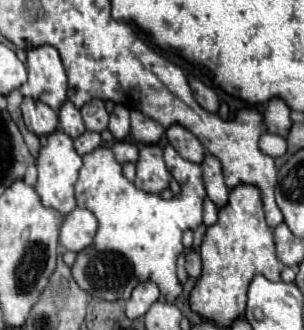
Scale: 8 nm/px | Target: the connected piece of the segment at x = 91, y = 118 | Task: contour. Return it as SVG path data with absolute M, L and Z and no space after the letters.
M91 99L89 103L85 103L81 107L81 115L83 115L85 127L89 131L101 133L109 125L109 113L107 113L107 109L105 109L105 105L103 105L101 99Z

